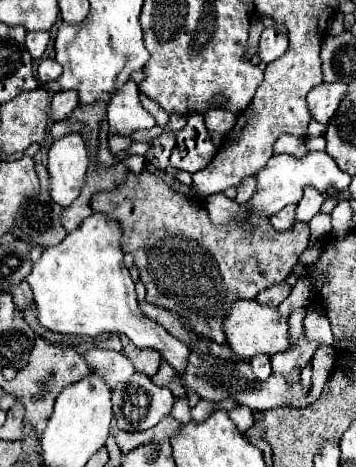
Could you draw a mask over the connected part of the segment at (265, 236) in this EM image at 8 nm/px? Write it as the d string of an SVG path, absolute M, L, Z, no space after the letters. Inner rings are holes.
M126 154L124 164L130 170L126 174L126 180L120 184L120 188L94 194L90 200L90 206L94 212L106 212L108 216L112 216L114 220L118 220L124 226L122 250L130 252L134 256L134 264L140 270L140 280L146 286L146 302L164 306L164 308L180 314L186 320L186 324L192 330L196 330L200 336L210 338L218 344L226 344L222 320L228 314L232 302L236 302L240 298L254 298L258 292L284 282L284 278L290 274L290 270L298 262L298 256L306 250L306 246L310 242L308 224L296 222L290 230L278 232L270 226L266 216L250 214L248 216L248 220L252 224L250 234L240 224L214 226L208 218L204 200L188 198L188 196L174 192L168 184L164 184L162 178L158 178L156 174L150 174L144 168L145 161L143 156Z

